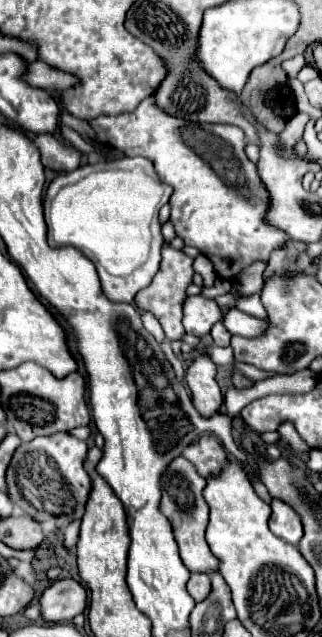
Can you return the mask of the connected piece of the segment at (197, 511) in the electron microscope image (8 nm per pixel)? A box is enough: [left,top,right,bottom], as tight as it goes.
[160,456,218,572]

